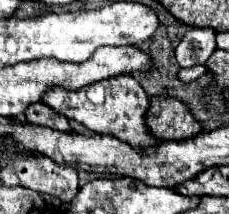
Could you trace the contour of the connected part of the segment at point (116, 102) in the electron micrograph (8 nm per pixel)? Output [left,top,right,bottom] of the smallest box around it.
[42,75,158,147]

